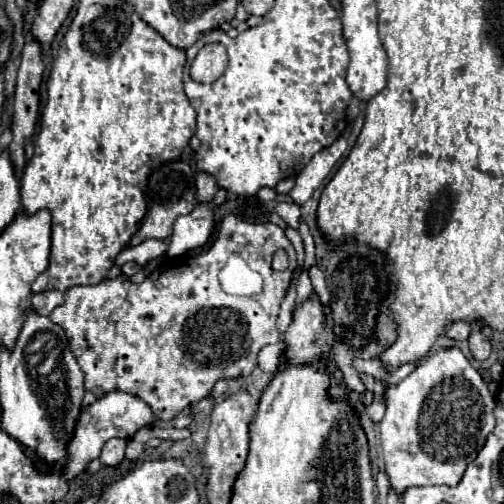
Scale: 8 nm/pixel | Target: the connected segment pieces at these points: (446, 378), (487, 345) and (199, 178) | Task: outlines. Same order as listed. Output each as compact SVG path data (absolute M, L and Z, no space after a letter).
M458 347L442 349L436 355L420 361L416 369L398 385L382 387L378 383L376 389L380 389L380 395L384 395L386 403L386 413L380 421L380 443L392 489L404 493L408 487L458 485L468 463L476 459L476 455L480 453L480 449L484 447L488 435L496 425L494 395L490 393L480 373L464 357L464 353Z
M474 329L474 331L472 331L472 335L468 337L468 343L470 343L470 351L472 351L474 359L484 361L484 359L490 357L492 343L490 343L490 339L488 339L480 329Z
M198 173L196 175L196 201L208 203L216 195L216 191L218 191L216 179L210 173Z

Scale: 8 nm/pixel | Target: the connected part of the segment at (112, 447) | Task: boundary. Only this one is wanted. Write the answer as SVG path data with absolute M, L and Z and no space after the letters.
M110 439L104 447L102 447L102 453L100 453L100 463L102 465L108 465L108 467L114 467L118 465L122 459L124 459L124 449L126 449L126 441L124 439Z

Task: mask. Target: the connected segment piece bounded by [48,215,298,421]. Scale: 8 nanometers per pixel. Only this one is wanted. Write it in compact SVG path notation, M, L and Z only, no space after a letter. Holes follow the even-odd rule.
M226 215L220 223L218 237L208 251L192 257L190 261L188 257L168 259L158 269L154 269L140 285L134 285L128 277L118 275L116 279L106 279L98 285L70 287L66 291L64 305L56 307L48 317L64 329L70 343L70 351L74 353L80 369L84 371L86 391L94 393L96 397L102 397L110 391L126 391L150 405L156 419L172 421L182 409L204 399L216 381L250 375L256 367L258 351L268 343L280 341L276 317L280 303L286 295L286 289L290 285L292 271L296 267L296 251L292 243L286 239L284 229L268 221L246 223L236 215ZM278 249L284 249L288 253L290 265L286 271L272 269L272 257Z

